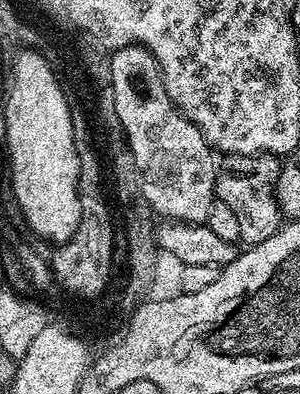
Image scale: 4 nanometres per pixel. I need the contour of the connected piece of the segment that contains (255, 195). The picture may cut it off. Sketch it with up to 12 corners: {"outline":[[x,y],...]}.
{"outline":[[231,154],[217,201],[236,212],[247,247],[284,225],[274,195],[282,162]]}

